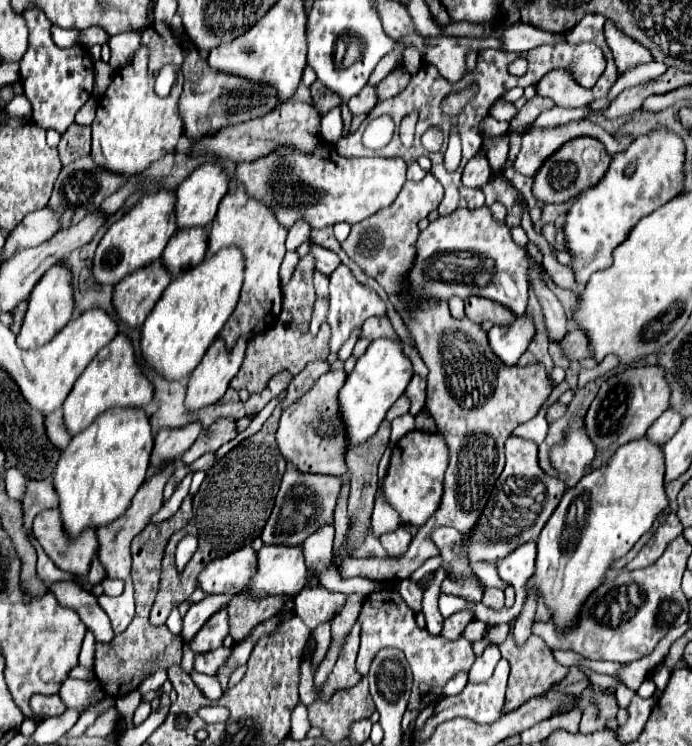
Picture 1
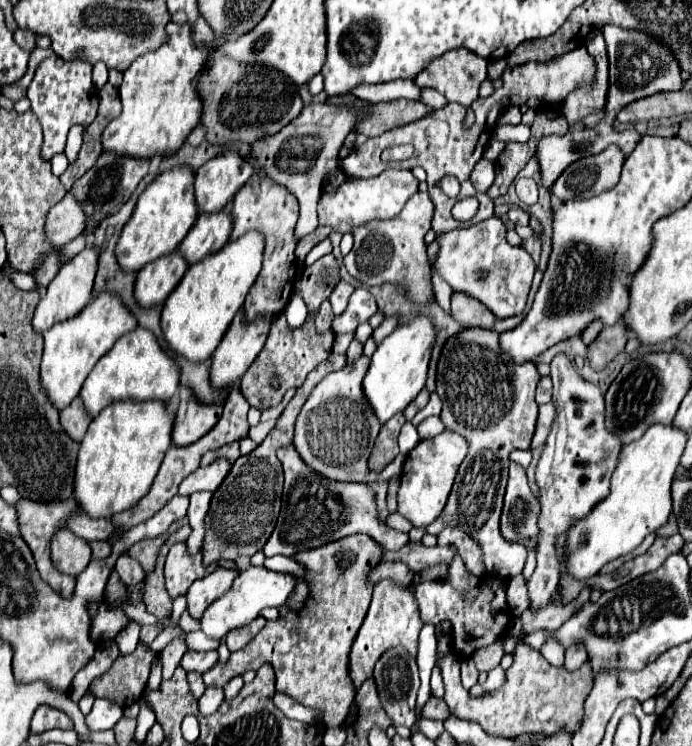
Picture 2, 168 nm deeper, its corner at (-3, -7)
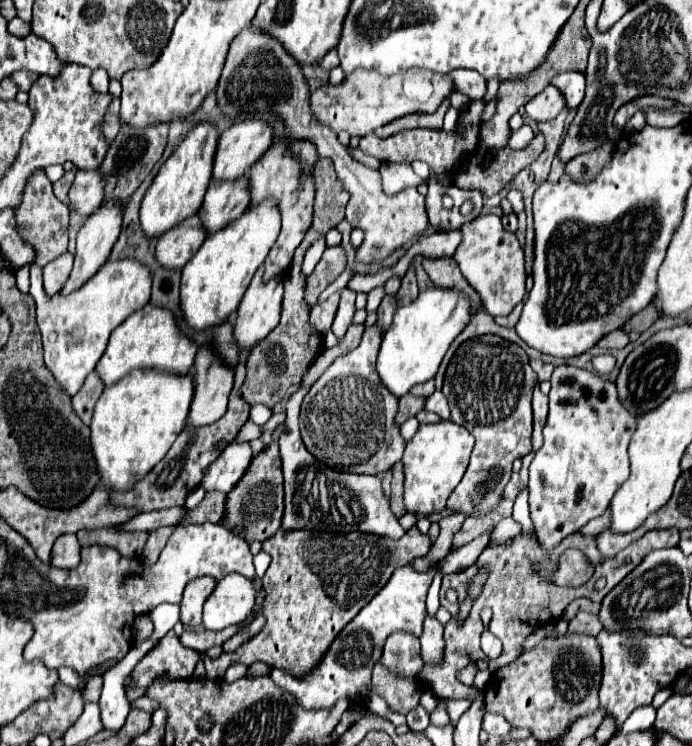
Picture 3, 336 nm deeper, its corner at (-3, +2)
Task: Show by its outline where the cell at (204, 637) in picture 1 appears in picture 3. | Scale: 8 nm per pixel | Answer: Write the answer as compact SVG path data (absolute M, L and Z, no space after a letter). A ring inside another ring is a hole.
M169 632L163 642L151 654L147 654L133 670L129 678L133 678L133 686L129 686L129 680L125 680L125 692L129 702L141 698L147 694L147 688L153 684L153 680L163 678L179 678L189 680L193 676L195 664L201 660L201 654L195 650L187 650L179 638Z

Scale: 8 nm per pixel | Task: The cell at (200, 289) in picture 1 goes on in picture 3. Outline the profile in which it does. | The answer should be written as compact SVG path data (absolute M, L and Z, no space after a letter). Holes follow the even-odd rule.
M265 198L263 202L247 208L247 212L243 212L235 222L207 236L199 252L183 268L181 276L181 310L191 328L205 330L217 326L239 308L253 274L265 262L279 230L279 202L275 198Z

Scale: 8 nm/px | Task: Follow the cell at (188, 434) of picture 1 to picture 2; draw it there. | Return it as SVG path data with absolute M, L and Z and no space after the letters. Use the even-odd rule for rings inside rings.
M179 389L181 403L175 413L175 423L173 423L173 445L191 445L197 439L201 439L205 433L213 429L213 425L219 421L219 415L223 407L207 407L197 403L197 399L191 395L189 389Z

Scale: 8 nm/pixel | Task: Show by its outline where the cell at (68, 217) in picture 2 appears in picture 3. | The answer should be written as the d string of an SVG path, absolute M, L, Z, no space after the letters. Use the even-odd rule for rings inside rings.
M77 170L75 182L69 190L69 210L89 216L103 204L105 178L99 170Z

